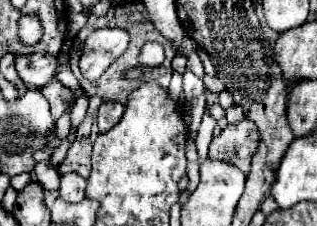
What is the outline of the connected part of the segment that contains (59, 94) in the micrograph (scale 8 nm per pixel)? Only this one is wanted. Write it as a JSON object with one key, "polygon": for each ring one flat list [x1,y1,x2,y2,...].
{"polygon":[[54,79,54,81,46,83,44,87,40,87,40,91,42,91,42,95,48,99,52,115,54,115,54,117,60,117,60,115,64,113,64,109,66,109,68,99,70,99,70,89,66,89,60,81]]}

